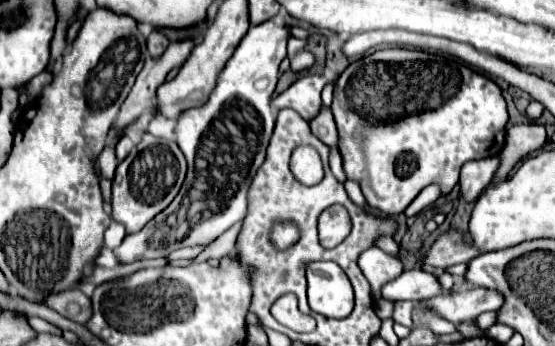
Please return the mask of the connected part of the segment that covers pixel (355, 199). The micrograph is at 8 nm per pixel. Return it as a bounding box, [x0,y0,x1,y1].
[344,181,368,209]

